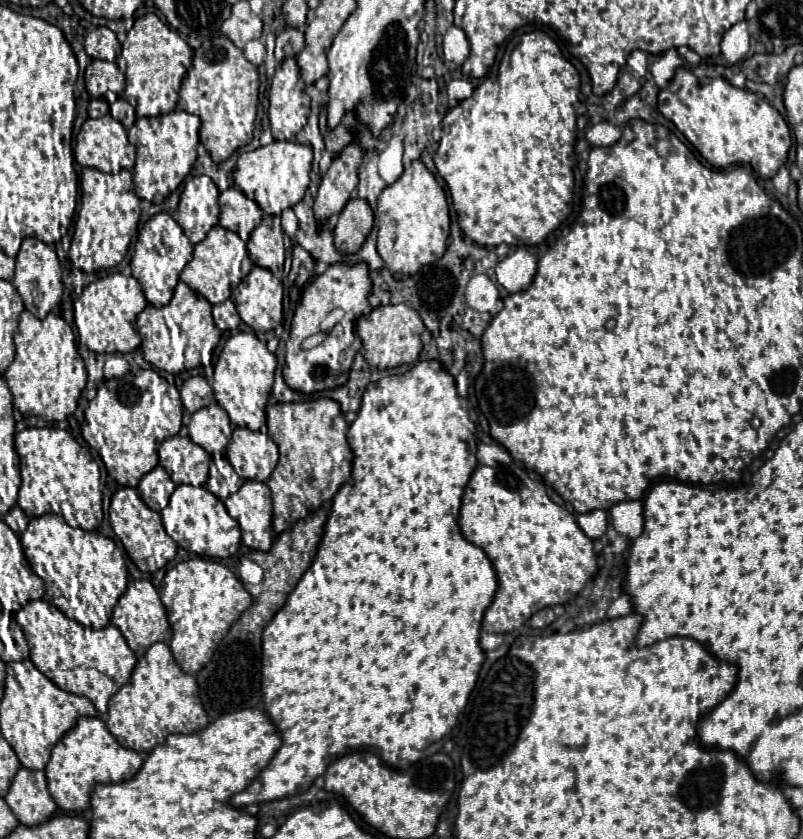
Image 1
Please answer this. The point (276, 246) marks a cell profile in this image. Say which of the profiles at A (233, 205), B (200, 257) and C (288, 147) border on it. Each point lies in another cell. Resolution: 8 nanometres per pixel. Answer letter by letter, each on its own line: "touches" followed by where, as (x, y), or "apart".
A: touches (255, 228)
B: touches (248, 254)
C: touches (272, 214)

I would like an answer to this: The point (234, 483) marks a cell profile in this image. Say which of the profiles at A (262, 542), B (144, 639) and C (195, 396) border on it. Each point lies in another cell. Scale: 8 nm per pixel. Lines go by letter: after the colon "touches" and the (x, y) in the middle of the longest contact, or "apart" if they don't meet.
A: touches (234, 492)
B: apart
C: apart

